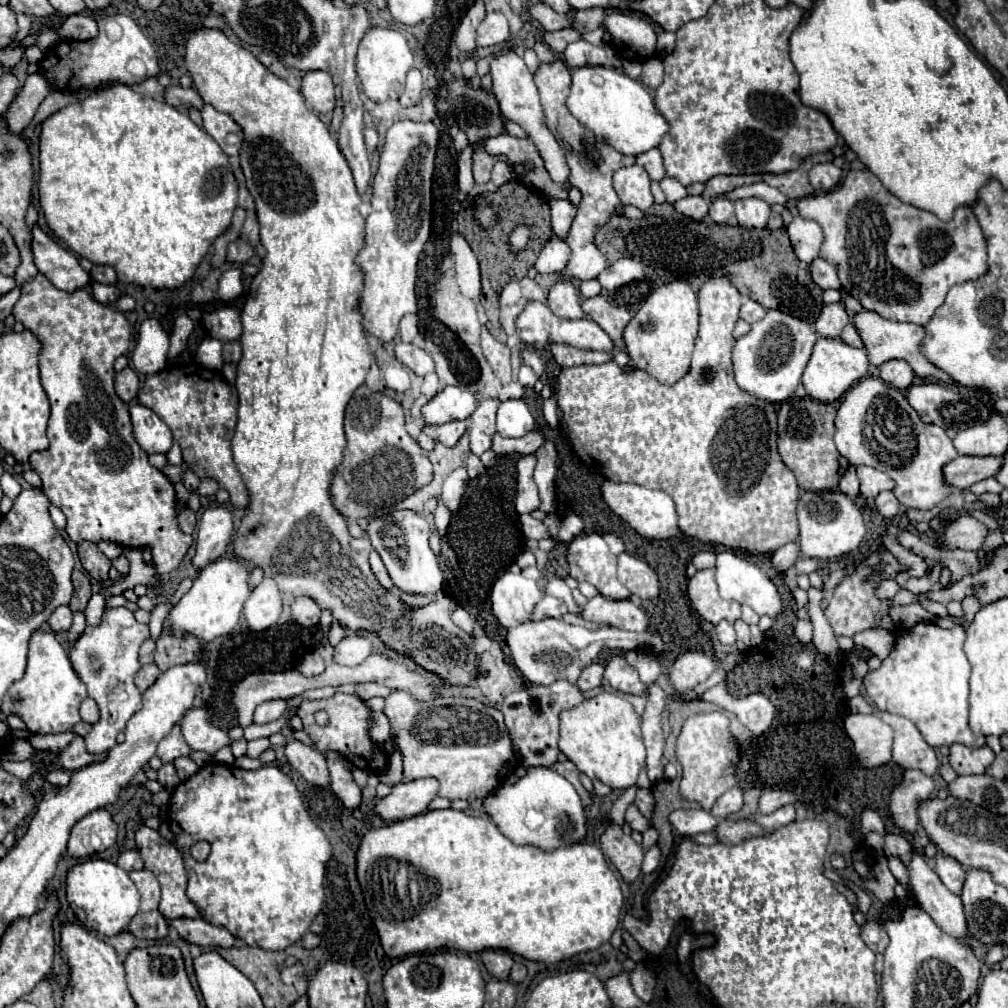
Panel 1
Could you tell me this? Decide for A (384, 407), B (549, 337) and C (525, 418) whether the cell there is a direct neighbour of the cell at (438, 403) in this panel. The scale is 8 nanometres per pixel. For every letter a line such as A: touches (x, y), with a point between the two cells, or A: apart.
A: apart
B: apart
C: apart

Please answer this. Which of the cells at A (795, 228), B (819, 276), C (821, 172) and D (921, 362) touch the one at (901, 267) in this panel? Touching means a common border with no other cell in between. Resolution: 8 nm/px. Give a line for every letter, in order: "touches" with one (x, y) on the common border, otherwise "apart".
A: touches (819, 226)
B: touches (835, 268)
C: touches (833, 187)
D: touches (891, 319)

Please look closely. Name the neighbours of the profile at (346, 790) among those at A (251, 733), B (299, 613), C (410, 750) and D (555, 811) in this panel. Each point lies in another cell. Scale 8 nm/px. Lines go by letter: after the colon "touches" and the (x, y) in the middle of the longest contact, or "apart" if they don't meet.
A: apart
B: apart
C: apart
D: apart

